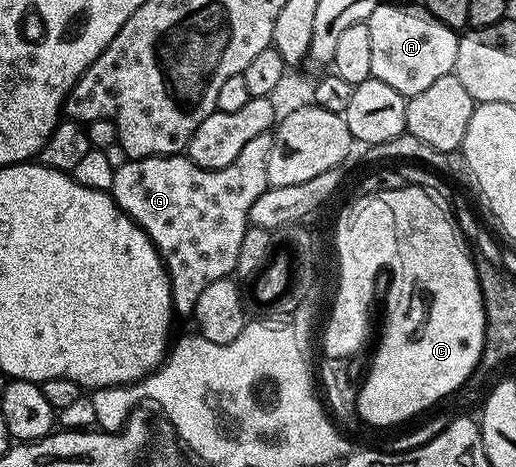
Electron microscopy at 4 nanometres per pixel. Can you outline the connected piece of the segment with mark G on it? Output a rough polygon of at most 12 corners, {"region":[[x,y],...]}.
{"region":[[271,132],[224,168],[128,158],[110,194],[155,243],[176,317],[228,279]]}

